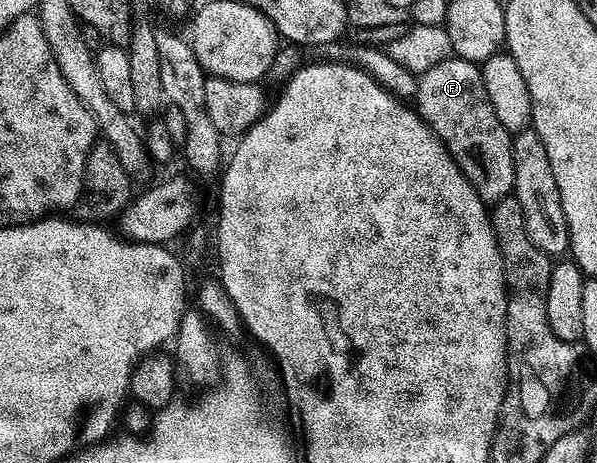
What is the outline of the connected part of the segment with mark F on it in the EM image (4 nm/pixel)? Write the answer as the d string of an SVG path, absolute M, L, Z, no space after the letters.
M452 57L441 61L441 65L433 65L433 69L418 76L418 81L419 84L413 96L414 106L429 125L429 129L433 129L435 136L447 146L447 152L453 157L453 161L457 161L461 173L465 173L469 185L477 189L483 202L494 205L506 195L512 194L515 190L515 170L511 148L513 135L505 129L505 125L501 125L493 105L489 105L489 93L485 93L482 70L474 62Z

